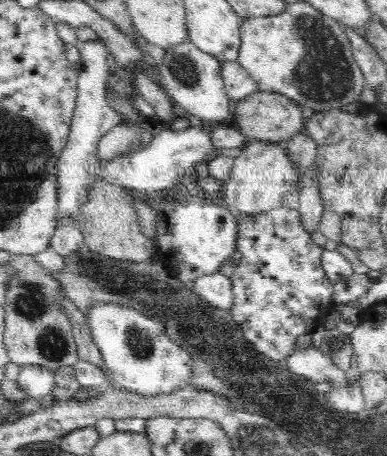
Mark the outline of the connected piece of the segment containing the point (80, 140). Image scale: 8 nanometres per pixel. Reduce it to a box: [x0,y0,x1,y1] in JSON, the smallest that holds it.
[57,42,125,221]

